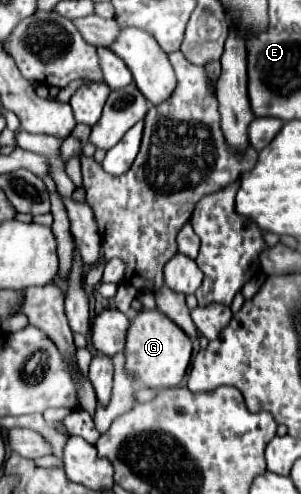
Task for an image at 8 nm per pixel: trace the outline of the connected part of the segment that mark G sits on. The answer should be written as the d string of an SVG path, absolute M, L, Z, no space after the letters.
M142 308L130 318L130 328L126 336L126 368L138 376L142 386L148 388L170 388L178 386L184 378L192 354L192 340L186 332L174 324L160 310Z

